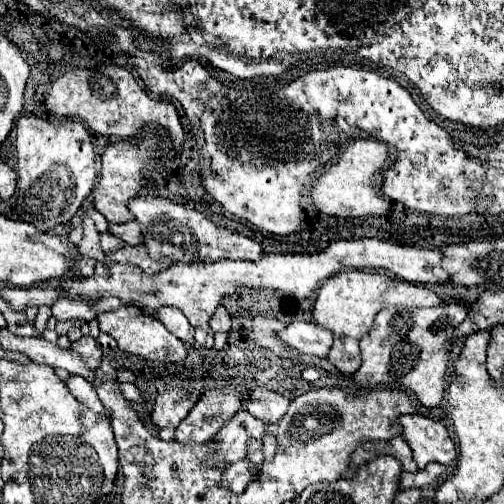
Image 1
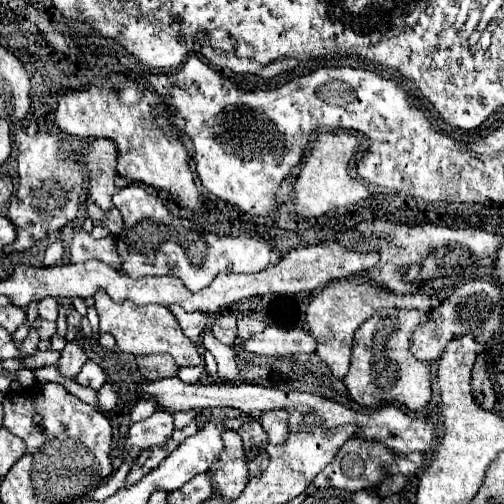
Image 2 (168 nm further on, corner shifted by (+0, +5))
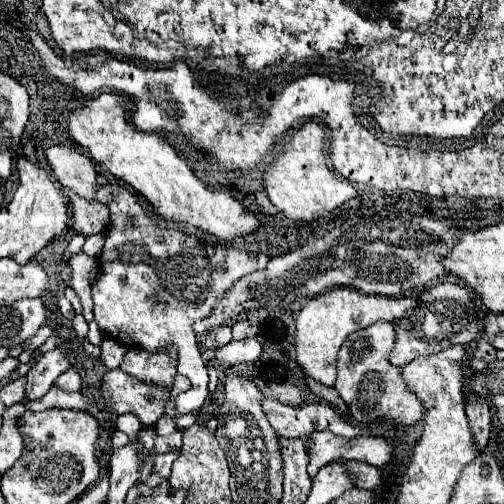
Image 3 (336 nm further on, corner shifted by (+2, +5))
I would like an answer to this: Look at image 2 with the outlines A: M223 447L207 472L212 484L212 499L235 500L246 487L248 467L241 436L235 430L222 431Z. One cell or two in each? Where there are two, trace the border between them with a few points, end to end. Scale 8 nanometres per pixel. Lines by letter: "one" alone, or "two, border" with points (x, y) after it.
A: one

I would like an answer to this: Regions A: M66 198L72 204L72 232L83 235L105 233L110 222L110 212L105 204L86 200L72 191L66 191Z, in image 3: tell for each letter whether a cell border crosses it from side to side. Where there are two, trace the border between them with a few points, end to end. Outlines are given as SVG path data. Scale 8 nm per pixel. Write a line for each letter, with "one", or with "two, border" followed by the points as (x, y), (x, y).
A: one

